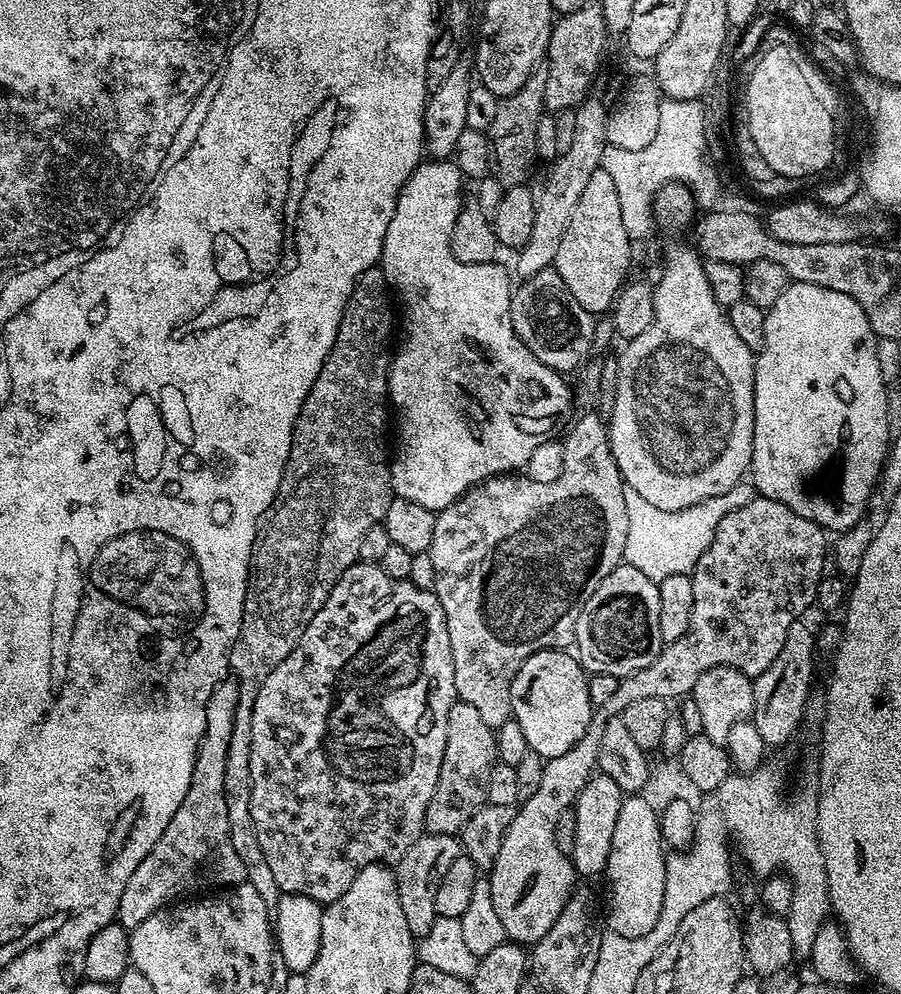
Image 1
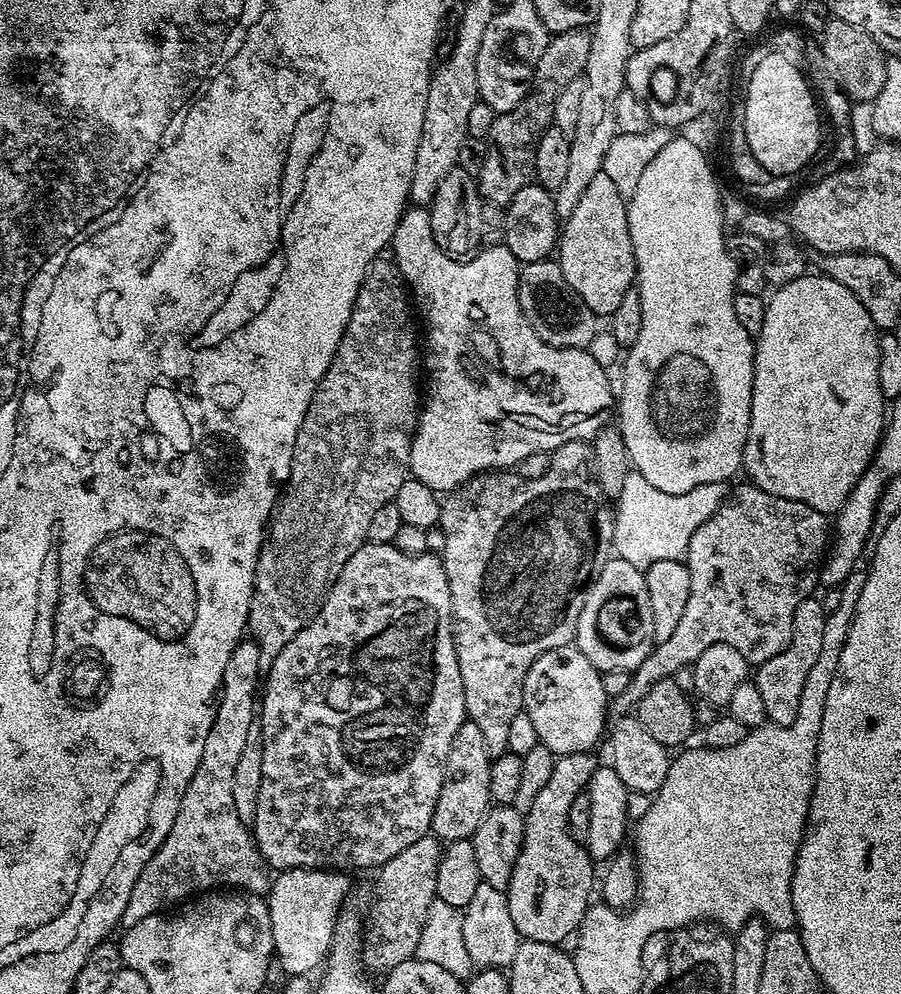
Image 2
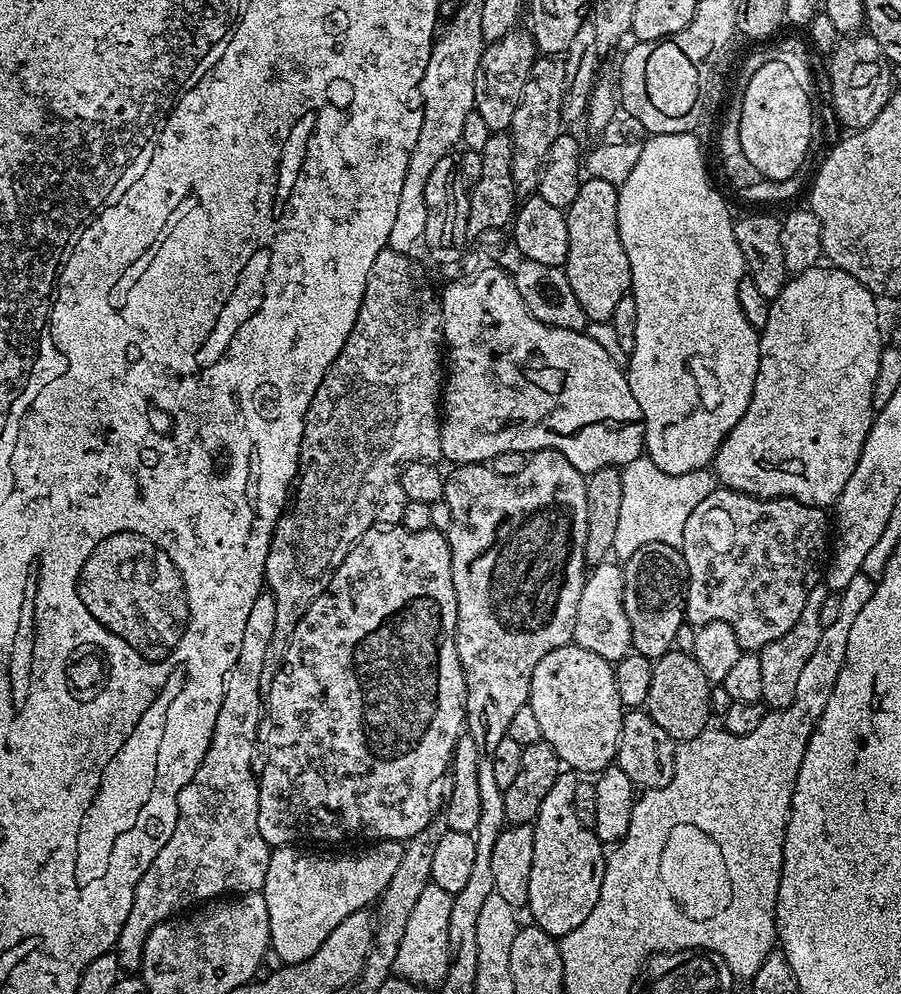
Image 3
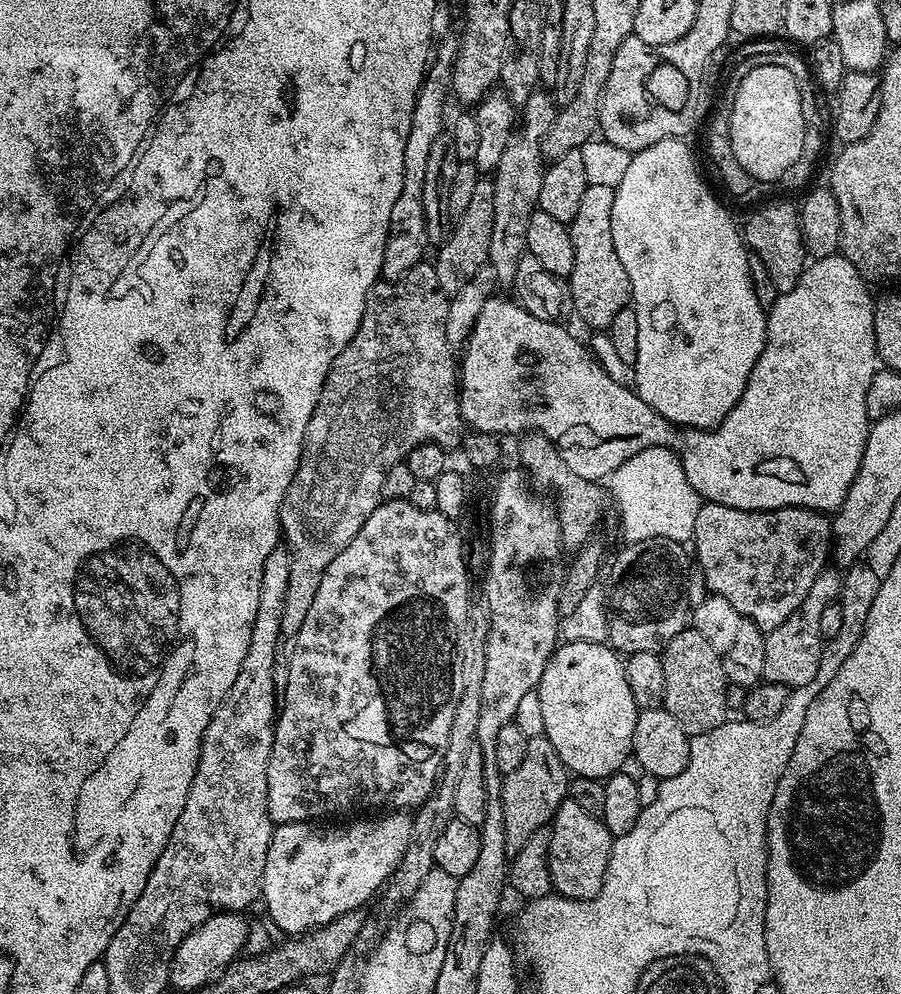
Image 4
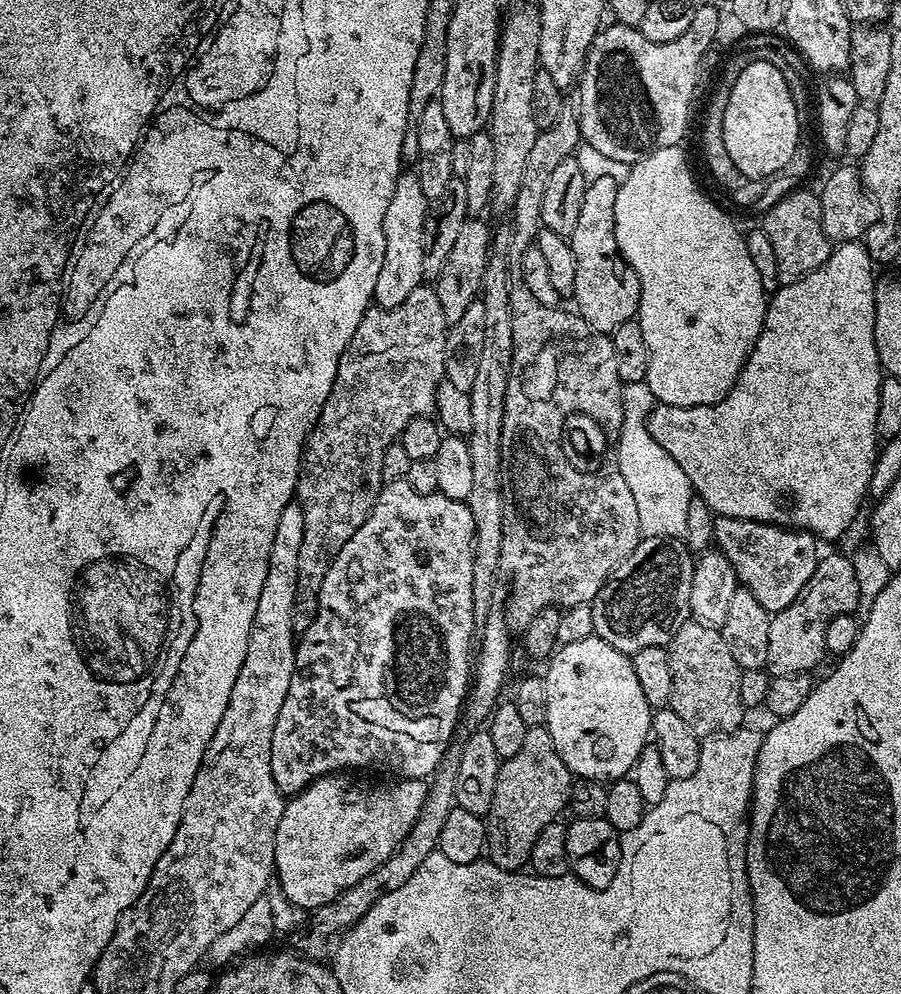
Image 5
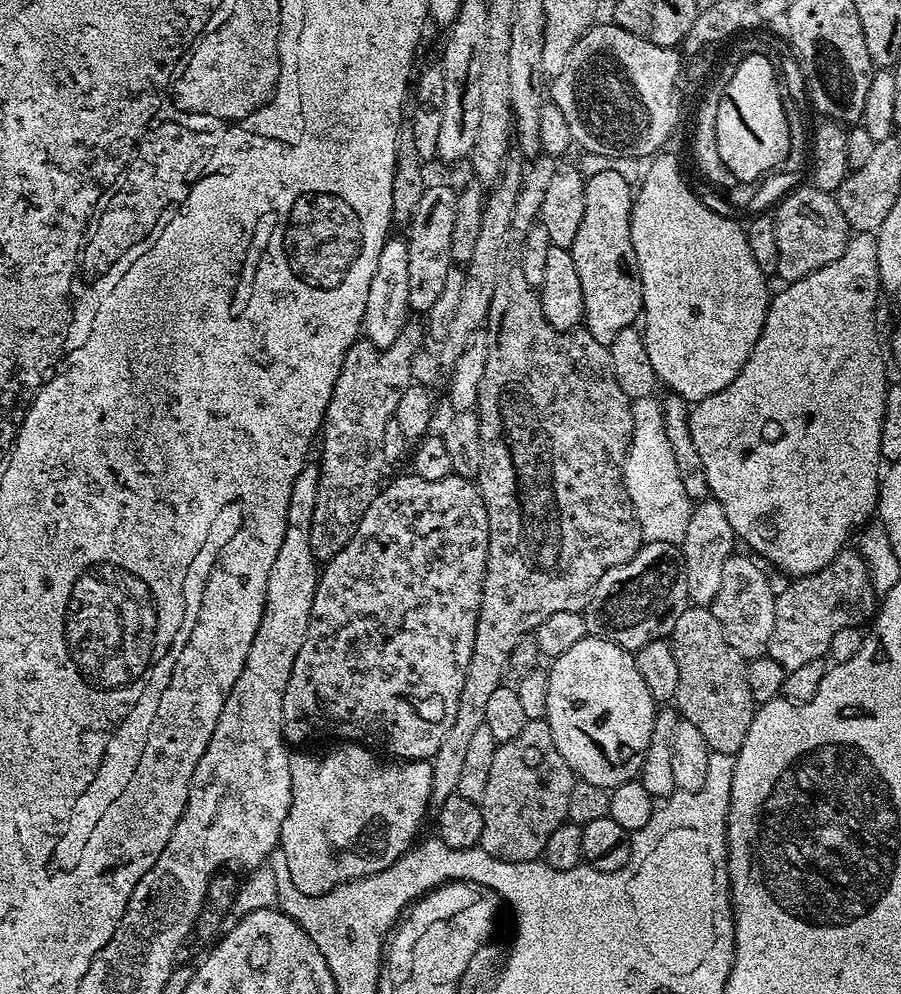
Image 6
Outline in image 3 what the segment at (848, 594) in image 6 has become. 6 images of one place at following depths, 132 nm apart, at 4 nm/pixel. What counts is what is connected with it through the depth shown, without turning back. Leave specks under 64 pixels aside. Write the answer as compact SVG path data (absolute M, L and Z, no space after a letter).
M821 582L810 590L810 598L806 598L806 606L802 606L802 614L798 614L798 622L782 638L774 638L766 647L759 649L762 668L761 701L769 709L785 708L795 702L794 694L798 691L798 678L802 674L806 661L818 646L818 638L822 638L822 602L829 596L827 584Z

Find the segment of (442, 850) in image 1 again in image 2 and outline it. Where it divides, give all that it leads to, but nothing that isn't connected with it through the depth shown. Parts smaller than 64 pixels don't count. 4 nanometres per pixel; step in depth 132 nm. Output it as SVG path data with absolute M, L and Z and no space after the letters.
M429 834L418 838L414 846L406 846L402 854L394 854L394 858L375 873L376 893L362 924L362 943L358 948L360 963L369 973L386 974L416 956L418 938L422 938L422 926L426 926L426 914L436 899L441 851L441 841Z

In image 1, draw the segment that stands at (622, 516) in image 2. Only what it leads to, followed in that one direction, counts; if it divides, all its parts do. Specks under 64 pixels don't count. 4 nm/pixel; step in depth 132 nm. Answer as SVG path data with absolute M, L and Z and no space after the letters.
M741 482L730 486L726 494L718 494L714 498L706 498L701 504L690 506L686 510L667 512L658 510L658 506L650 506L638 490L625 487L626 514L630 514L630 530L626 534L624 560L630 566L642 570L646 578L659 582L662 578L670 578L670 574L689 575L696 567L698 558L706 554L710 542L714 542L714 530L718 530L718 522L726 518L738 506L746 506L754 495L751 483Z

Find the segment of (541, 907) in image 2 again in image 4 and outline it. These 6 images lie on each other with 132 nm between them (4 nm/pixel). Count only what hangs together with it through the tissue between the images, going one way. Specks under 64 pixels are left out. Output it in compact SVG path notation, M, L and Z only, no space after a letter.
M565 798L554 814L550 825L550 878L557 893L571 900L592 900L602 890L612 853L614 837L601 817L582 810L578 802Z

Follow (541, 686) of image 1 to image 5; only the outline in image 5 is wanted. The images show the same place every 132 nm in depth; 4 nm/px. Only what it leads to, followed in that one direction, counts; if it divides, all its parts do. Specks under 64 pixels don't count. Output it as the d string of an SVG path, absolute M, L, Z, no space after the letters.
M593 634L582 642L559 645L546 667L546 727L573 777L601 782L627 777L638 754L649 743L654 715L631 659Z

